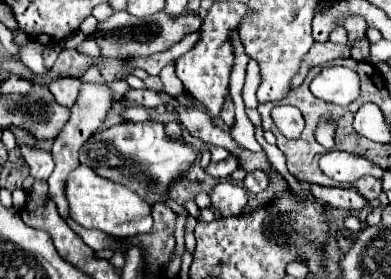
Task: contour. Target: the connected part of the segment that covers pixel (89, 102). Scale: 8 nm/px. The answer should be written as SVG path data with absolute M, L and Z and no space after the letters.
M83 82L79 98L77 98L77 102L71 108L71 118L67 120L67 124L61 130L61 134L53 142L51 154L53 154L53 160L55 160L55 170L53 170L51 178L47 180L47 184L49 184L49 196L57 204L57 210L59 210L59 214L63 218L69 218L69 204L65 202L65 178L69 176L71 170L75 170L79 166L79 160L77 160L79 148L89 140L91 134L95 134L101 128L101 124L105 120L105 114L109 112L111 104L113 104L111 90L105 84L87 84L87 82Z

